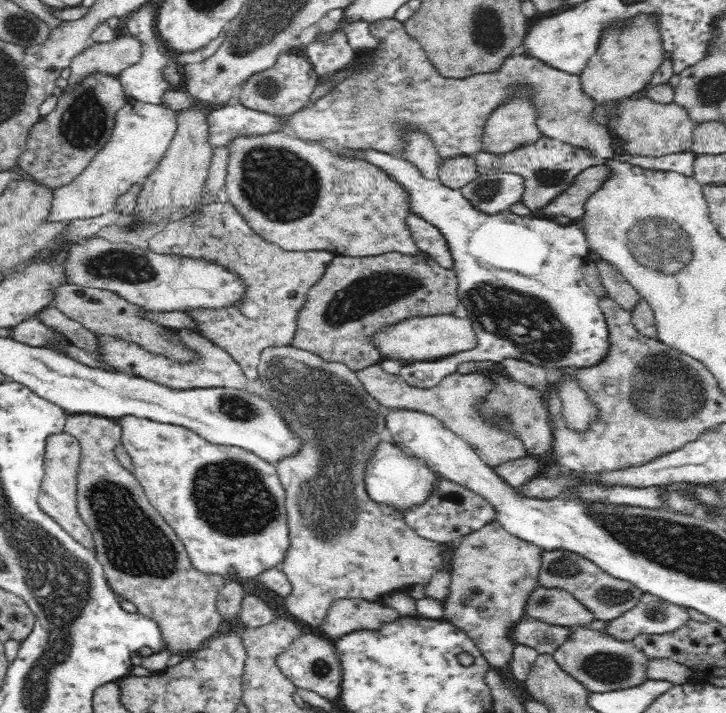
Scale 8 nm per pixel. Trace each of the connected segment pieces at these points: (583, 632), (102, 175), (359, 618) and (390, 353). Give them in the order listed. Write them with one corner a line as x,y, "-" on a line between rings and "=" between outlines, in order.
584,626
572,627
551,655
564,671
576,677
593,693
606,694
636,688
650,680
650,659
646,654
638,650
632,640
620,639
610,631
591,630
=
126,97
124,104
114,113
113,125
102,148
88,163
86,170
77,176
70,184
57,187
55,199
52,200
51,218
54,220
76,220
96,218
114,210
116,199
124,194
134,183
144,180
156,168
158,162
164,157
166,151
178,129
177,112
162,103
151,103
=
339,598
332,600
320,621
320,630
337,639
352,629
376,628
382,621
400,616
396,609
382,601
363,598
=
447,314
411,316
396,322
384,323
368,333
364,339
380,360
396,361
403,366
437,362
472,350
477,345
473,322
468,317
459,318

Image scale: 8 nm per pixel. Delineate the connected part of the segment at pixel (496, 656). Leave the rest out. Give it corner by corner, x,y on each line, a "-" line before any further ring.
494,518
461,540
452,557
450,594
443,604
444,620
464,631
483,653
492,667
506,668
514,644
507,639
507,630
523,617
526,597
539,585
543,552
533,544
504,530

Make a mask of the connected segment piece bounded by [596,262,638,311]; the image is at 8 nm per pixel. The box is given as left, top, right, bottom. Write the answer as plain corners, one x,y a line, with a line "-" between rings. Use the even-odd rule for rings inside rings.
597,262
596,273
602,287
606,290
606,294
617,304
620,304
627,311
636,306
638,292
629,284
616,266
607,266
603,262

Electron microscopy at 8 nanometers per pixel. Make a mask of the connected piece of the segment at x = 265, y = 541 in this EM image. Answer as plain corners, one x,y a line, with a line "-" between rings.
126,415
119,418
122,444
132,458
134,476
151,504
180,534
192,562
200,570
236,576
241,581
280,565
288,548
288,525
284,510
284,489
274,464
233,446
214,444
191,428
162,424
149,418

